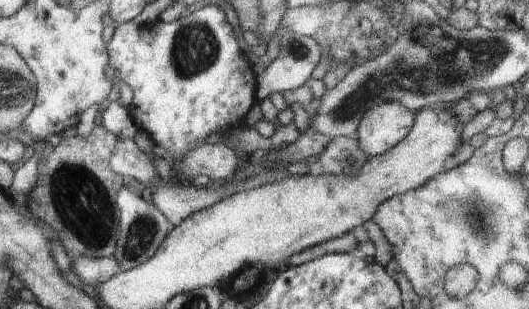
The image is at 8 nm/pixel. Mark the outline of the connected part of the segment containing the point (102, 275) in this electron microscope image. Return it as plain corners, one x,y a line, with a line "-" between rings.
111,256
102,258
80,257
71,260
72,268
78,277
89,285
97,285
107,281
120,271
115,258

